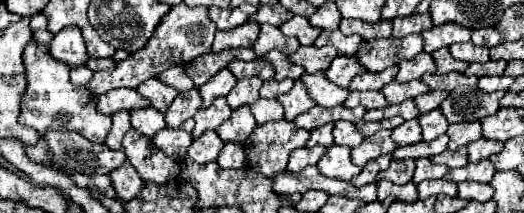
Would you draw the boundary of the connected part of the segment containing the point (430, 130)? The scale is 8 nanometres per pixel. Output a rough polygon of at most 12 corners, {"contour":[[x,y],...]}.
{"contour":[[441,109],[419,115],[425,141],[443,135],[449,123]]}

